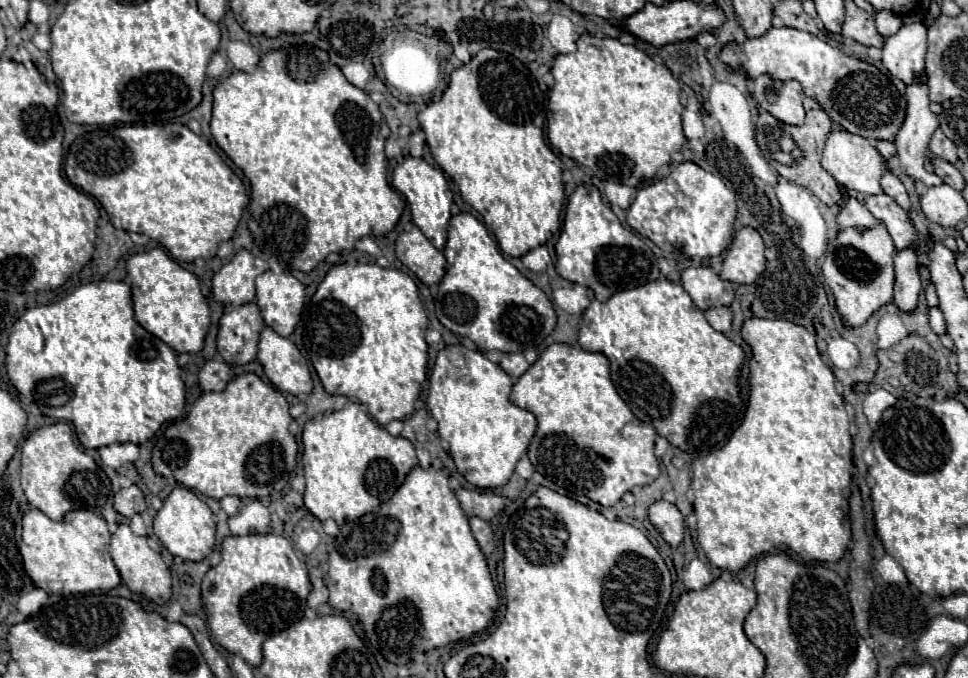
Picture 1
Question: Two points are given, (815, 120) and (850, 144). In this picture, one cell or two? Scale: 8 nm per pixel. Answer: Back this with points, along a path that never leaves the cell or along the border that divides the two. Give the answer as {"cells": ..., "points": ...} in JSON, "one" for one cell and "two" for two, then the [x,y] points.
{"cells":"two","points":[[835,128],[828,135],[821,164],[824,166],[824,169],[827,169],[834,176],[839,186],[845,191]]}

